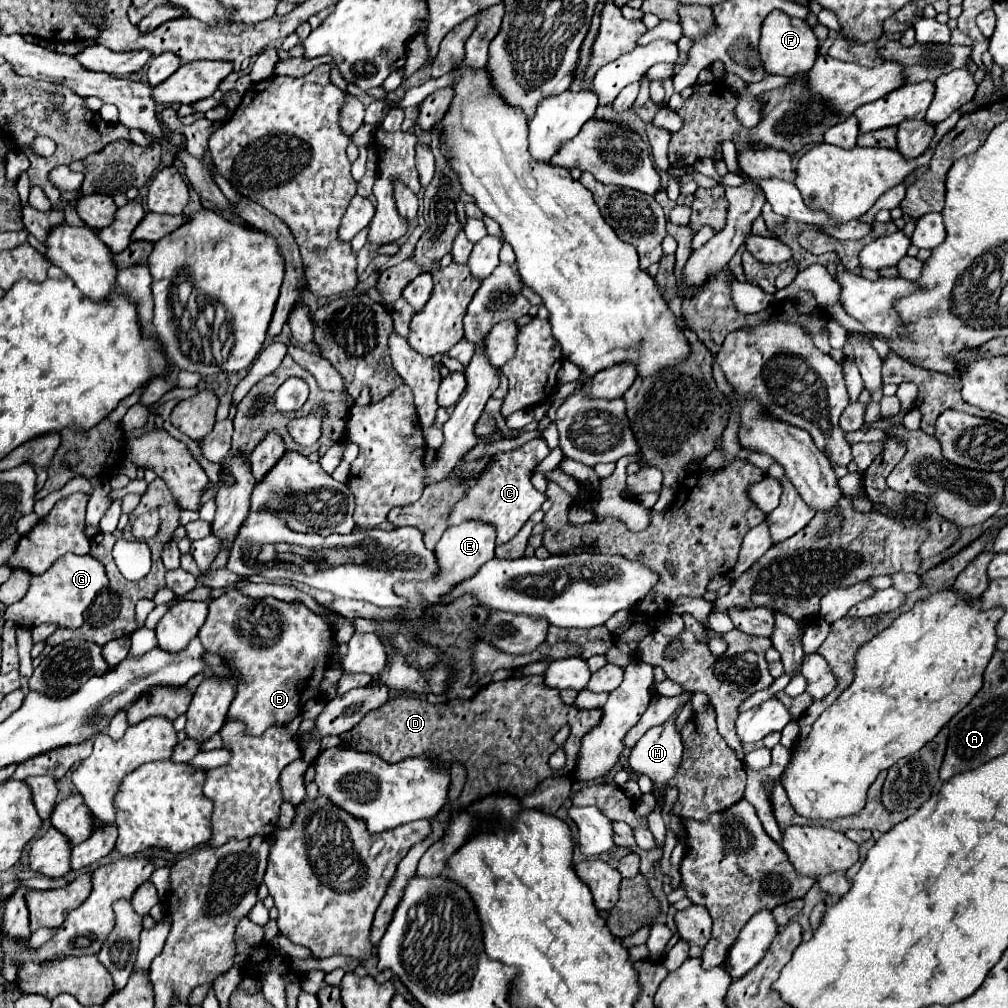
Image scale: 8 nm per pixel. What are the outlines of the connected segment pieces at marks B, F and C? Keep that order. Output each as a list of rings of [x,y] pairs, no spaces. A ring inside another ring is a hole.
[[[228,589],[208,603],[208,617],[198,637],[206,651],[224,655],[228,665],[242,673],[228,717],[242,719],[250,735],[262,735],[272,725],[290,723],[302,713],[306,697],[320,693],[332,631],[322,617],[304,605],[290,605],[274,597],[252,599]]]
[[[772,11],[772,15],[768,15],[768,19],[764,19],[764,23],[762,23],[758,53],[760,53],[762,69],[766,73],[792,77],[800,71],[808,71],[814,65],[814,59],[818,55],[818,39],[816,39],[812,27],[808,27],[808,23],[804,19],[792,19],[792,17],[784,15],[782,11]]]
[[[534,439],[530,443],[524,443],[522,447],[514,451],[502,451],[492,455],[492,465],[478,477],[476,485],[470,487],[464,497],[452,507],[448,513],[448,527],[460,525],[464,521],[484,521],[496,529],[496,545],[502,545],[510,541],[522,525],[532,517],[534,511],[540,509],[540,505],[546,501],[546,495],[536,491],[530,483],[534,467],[550,453],[544,439]]]

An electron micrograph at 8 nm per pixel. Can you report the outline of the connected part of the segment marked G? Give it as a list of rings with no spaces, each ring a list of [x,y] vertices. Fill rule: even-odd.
[[[64,555],[62,559],[56,559],[56,563],[52,563],[52,567],[42,575],[30,577],[28,593],[14,605],[6,607],[4,619],[12,619],[16,625],[28,629],[42,623],[58,623],[60,627],[76,629],[84,623],[86,609],[106,585],[106,571],[96,559],[90,555]]]

